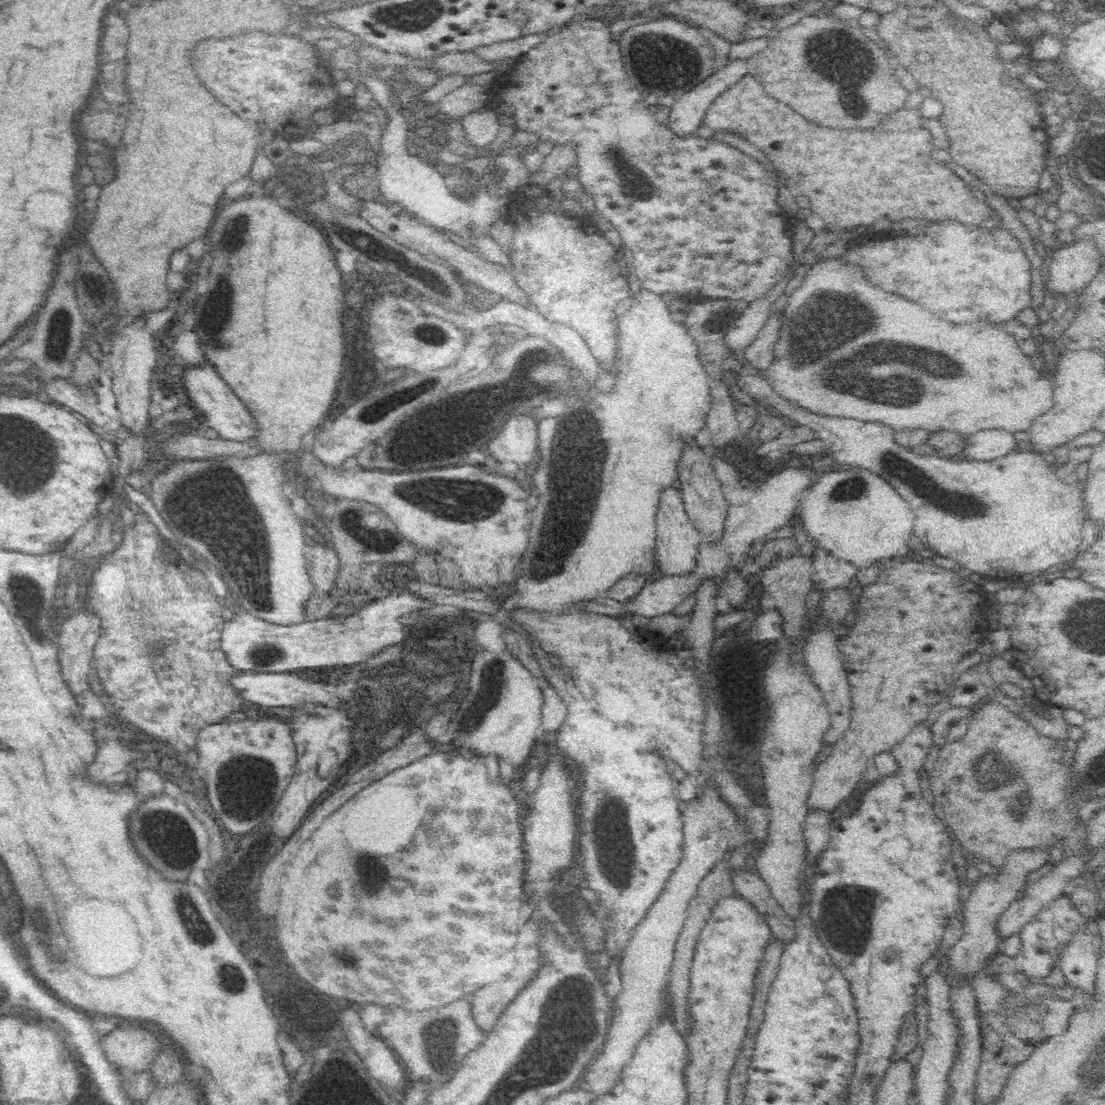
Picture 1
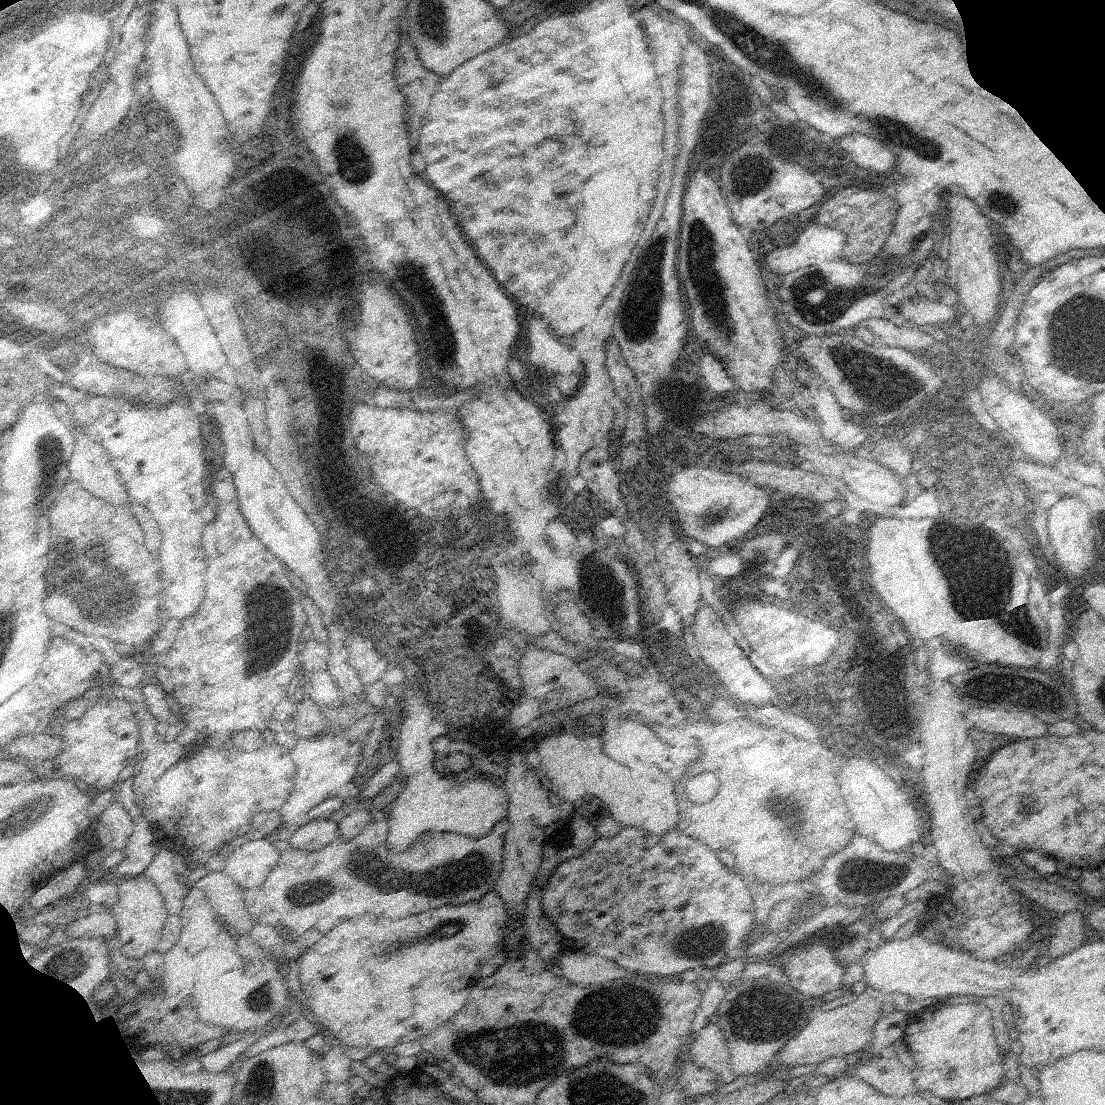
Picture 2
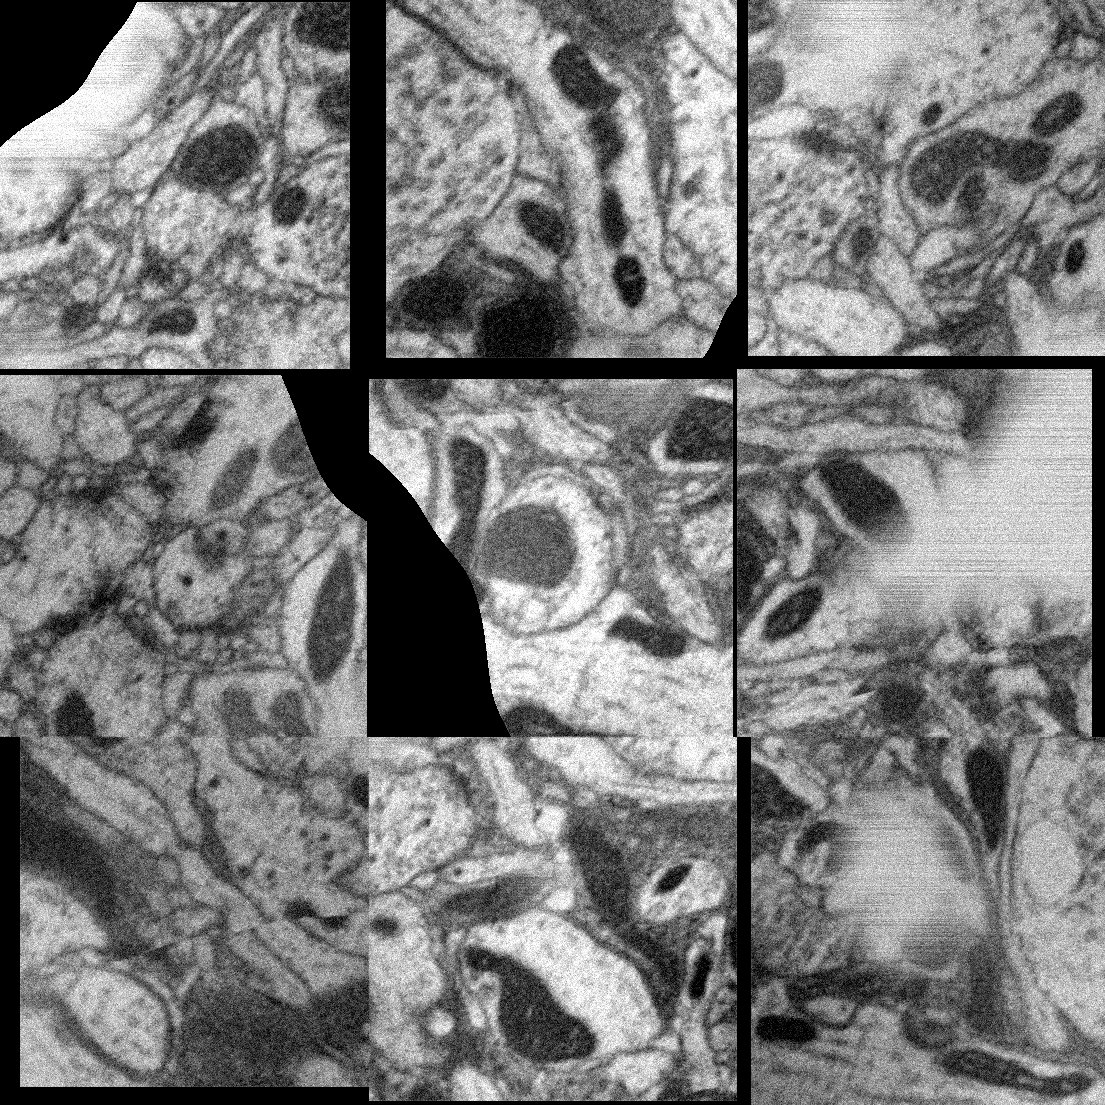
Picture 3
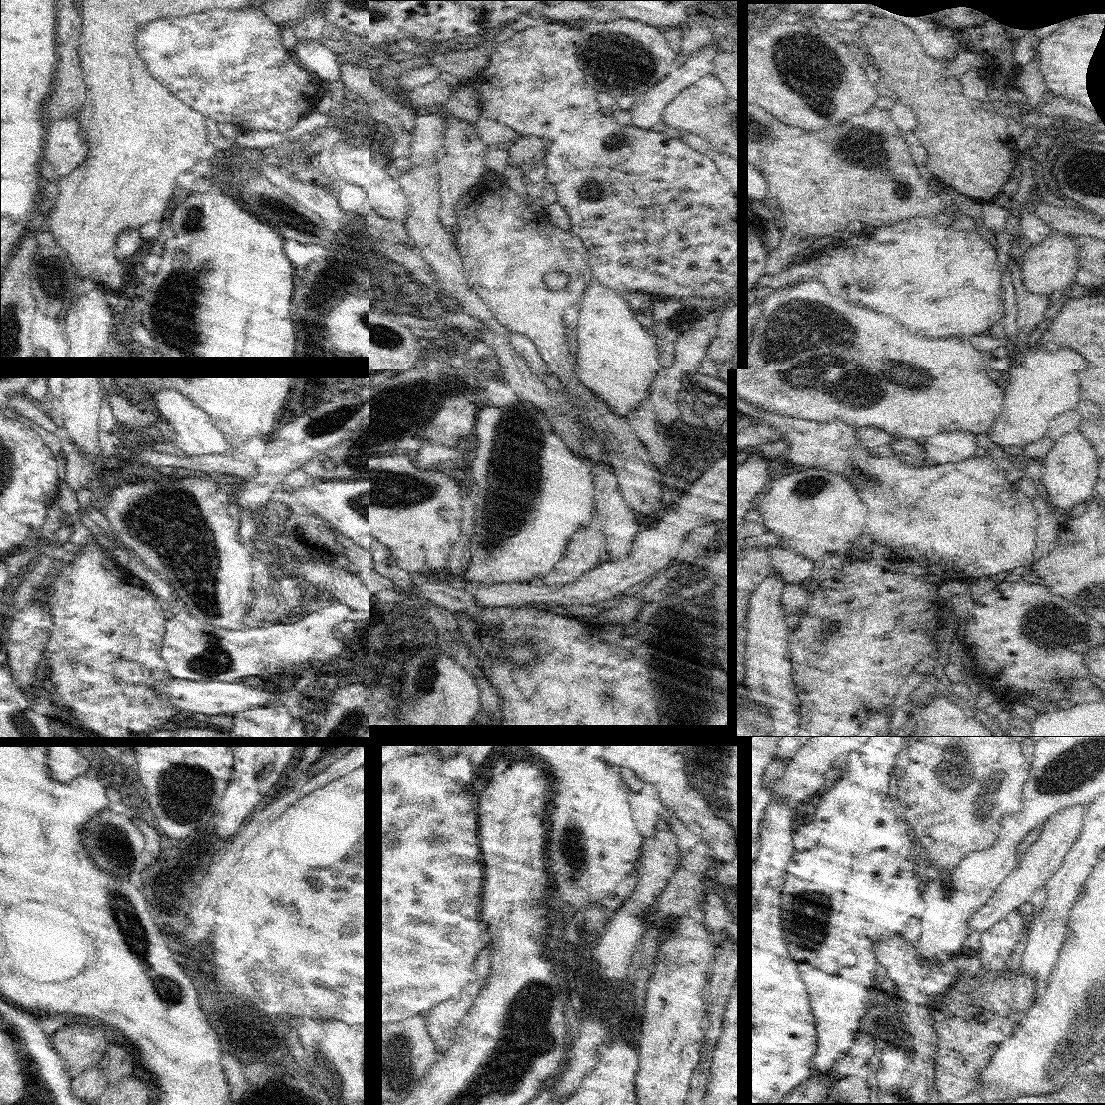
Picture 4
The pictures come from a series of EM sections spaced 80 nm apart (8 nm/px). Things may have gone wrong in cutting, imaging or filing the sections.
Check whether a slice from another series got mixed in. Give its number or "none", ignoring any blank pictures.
none

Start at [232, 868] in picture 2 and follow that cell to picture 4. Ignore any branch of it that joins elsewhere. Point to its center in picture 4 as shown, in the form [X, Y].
[948, 447]

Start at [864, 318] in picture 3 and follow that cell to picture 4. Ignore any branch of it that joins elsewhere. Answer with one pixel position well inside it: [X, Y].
[619, 360]

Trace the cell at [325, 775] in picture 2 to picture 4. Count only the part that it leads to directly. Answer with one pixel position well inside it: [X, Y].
[820, 511]

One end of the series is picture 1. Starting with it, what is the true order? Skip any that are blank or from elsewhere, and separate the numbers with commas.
1, 4, 3, 2

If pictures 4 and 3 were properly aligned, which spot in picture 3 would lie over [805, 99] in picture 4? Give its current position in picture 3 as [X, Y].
[761, 29]

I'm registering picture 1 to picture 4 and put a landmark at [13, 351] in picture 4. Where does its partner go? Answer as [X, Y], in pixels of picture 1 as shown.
[58, 366]

